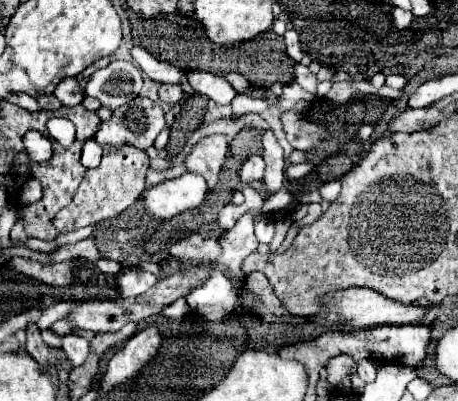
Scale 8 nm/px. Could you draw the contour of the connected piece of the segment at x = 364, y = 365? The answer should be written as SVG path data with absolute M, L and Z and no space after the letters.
M361 359L361 361L359 361L359 377L361 377L365 383L373 383L373 381L375 381L375 375L377 375L377 371L375 371L375 367L373 367L373 361Z

